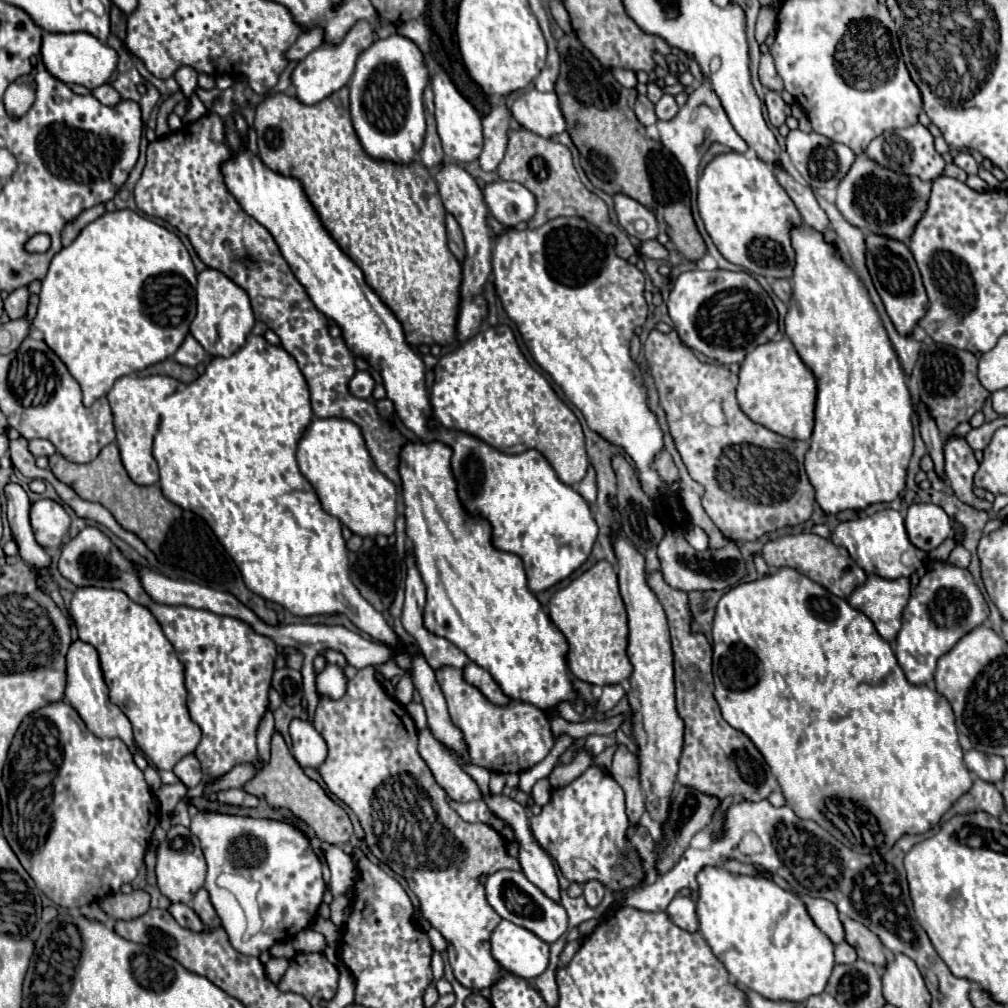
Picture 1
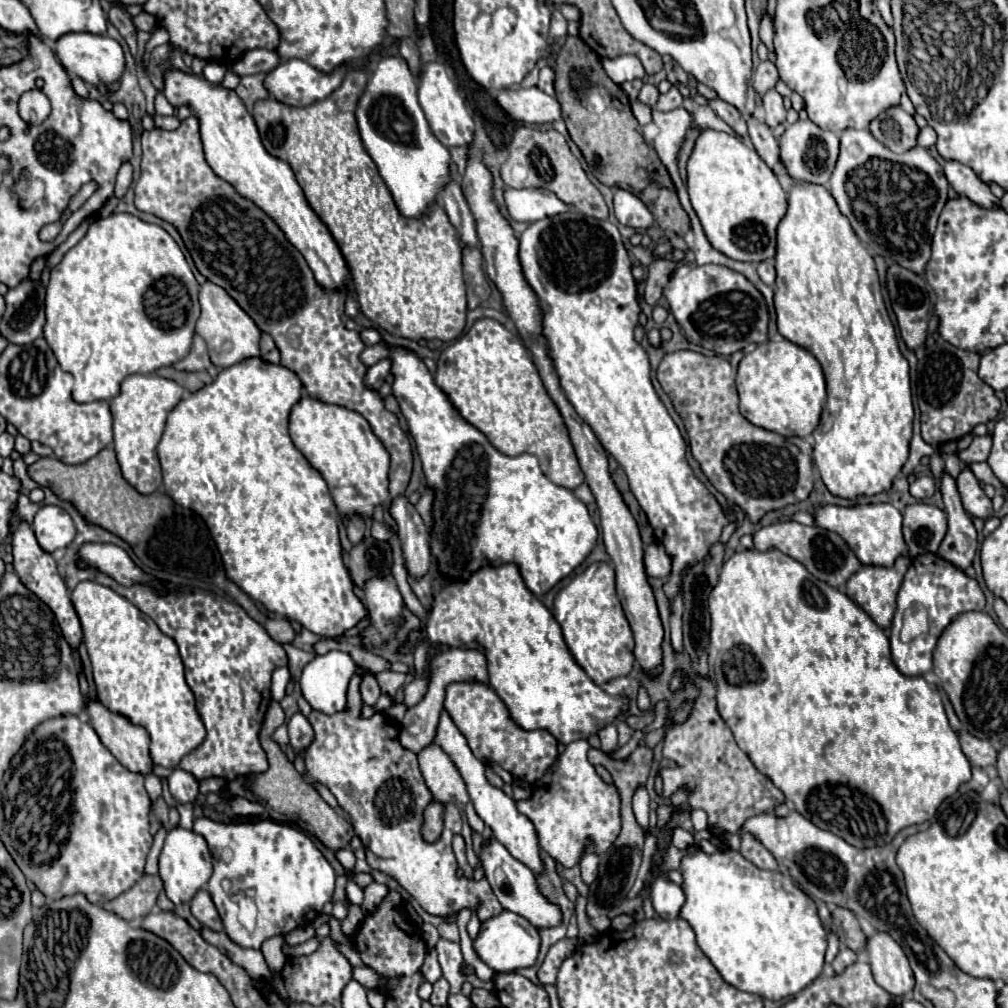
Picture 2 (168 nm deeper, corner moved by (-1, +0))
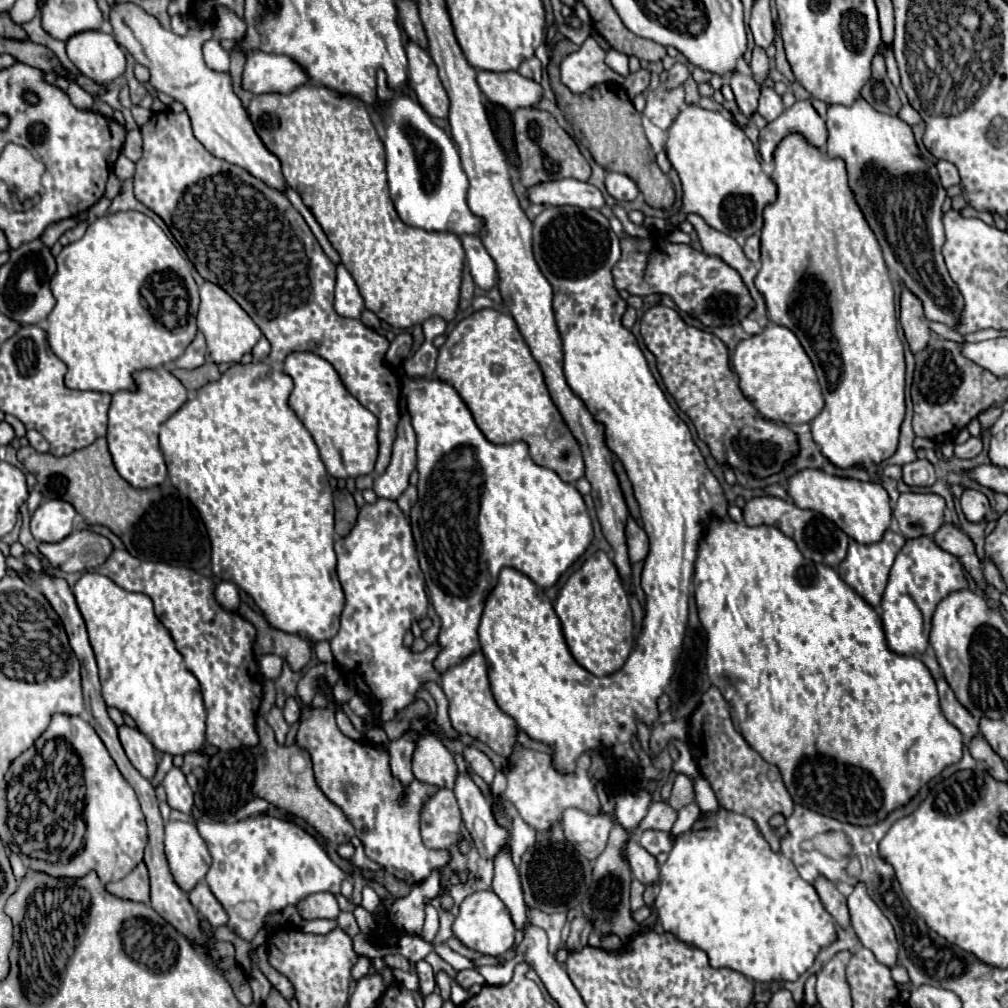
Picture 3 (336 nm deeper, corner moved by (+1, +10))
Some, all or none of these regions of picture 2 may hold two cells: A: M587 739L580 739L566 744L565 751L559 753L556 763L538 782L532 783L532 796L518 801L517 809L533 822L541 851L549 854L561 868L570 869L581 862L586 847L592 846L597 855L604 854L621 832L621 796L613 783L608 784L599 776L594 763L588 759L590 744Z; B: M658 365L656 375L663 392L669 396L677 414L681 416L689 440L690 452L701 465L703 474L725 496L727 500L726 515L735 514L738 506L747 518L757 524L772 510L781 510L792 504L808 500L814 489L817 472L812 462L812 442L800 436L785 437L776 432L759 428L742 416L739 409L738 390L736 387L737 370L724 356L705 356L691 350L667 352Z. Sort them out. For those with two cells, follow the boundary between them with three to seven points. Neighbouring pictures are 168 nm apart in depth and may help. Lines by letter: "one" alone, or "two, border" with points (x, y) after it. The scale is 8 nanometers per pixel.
A: one
B: one

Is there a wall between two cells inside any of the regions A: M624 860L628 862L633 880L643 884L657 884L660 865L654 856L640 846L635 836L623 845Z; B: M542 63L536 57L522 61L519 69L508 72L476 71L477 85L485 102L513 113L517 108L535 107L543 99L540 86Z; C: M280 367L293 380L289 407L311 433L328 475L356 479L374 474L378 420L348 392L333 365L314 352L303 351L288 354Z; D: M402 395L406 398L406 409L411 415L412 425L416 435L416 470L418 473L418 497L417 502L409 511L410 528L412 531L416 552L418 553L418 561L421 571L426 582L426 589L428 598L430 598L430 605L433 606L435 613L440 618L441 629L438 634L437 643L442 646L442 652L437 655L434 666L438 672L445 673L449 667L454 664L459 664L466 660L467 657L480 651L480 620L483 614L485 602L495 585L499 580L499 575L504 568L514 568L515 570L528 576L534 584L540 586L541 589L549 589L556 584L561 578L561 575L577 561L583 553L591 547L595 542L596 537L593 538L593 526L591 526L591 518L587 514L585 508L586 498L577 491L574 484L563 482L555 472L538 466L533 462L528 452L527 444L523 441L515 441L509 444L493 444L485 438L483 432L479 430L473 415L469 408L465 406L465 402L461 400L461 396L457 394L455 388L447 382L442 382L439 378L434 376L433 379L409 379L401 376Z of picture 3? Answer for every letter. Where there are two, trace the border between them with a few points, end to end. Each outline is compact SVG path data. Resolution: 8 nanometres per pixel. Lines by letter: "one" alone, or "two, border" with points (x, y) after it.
A: one
B: two, border (516, 70), (518, 73), (534, 79), (538, 83)
C: one
D: one

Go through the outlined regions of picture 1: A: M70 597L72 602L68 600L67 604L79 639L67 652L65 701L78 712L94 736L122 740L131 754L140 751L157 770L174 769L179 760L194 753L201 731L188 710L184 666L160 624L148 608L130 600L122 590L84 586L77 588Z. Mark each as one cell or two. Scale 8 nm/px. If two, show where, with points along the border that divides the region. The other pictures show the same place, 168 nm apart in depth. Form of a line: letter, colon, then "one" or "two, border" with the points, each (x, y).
A: two, border (79, 639), (94, 648), (108, 698), (131, 724), (133, 738), (139, 750)

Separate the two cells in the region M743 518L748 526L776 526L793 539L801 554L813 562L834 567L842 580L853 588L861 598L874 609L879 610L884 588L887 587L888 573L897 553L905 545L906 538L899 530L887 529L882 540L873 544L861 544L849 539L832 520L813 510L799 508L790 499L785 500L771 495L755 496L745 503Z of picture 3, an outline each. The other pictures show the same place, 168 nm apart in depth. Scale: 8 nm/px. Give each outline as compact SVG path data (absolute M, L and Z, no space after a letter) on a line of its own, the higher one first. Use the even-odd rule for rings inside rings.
M771 495L755 496L745 503L742 509L743 518L748 526L776 526L789 538L793 539L801 554L813 562L837 566L845 559L849 547L849 536L832 520L813 510L799 508L790 499L785 500Z
M887 529L883 534L882 540L873 544L861 544L850 539L845 559L839 565L834 566L834 569L842 580L853 588L861 598L864 598L871 607L879 610L884 588L887 587L888 573L890 573L897 553L905 545L905 541L906 538L900 534L899 530L893 531L890 529Z

